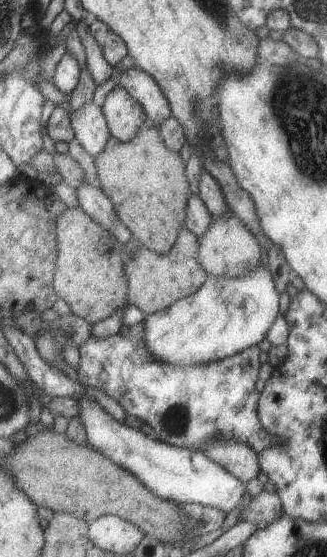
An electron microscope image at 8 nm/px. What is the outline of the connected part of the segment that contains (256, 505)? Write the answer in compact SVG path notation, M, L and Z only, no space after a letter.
M262 490L254 497L250 497L242 519L244 522L252 522L255 524L268 523L278 521L284 515L284 509L280 497L276 493L269 493Z

